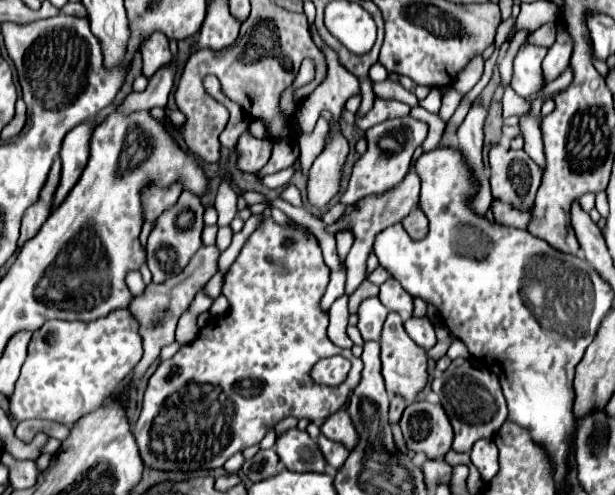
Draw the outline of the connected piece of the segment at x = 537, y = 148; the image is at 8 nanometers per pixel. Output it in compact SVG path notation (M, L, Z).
M558 92L548 94L544 97L537 98L532 103L531 112L519 118L519 126L524 139L524 151L538 166L544 168L544 146L542 132L539 128L539 117L541 107L545 100L552 100Z

